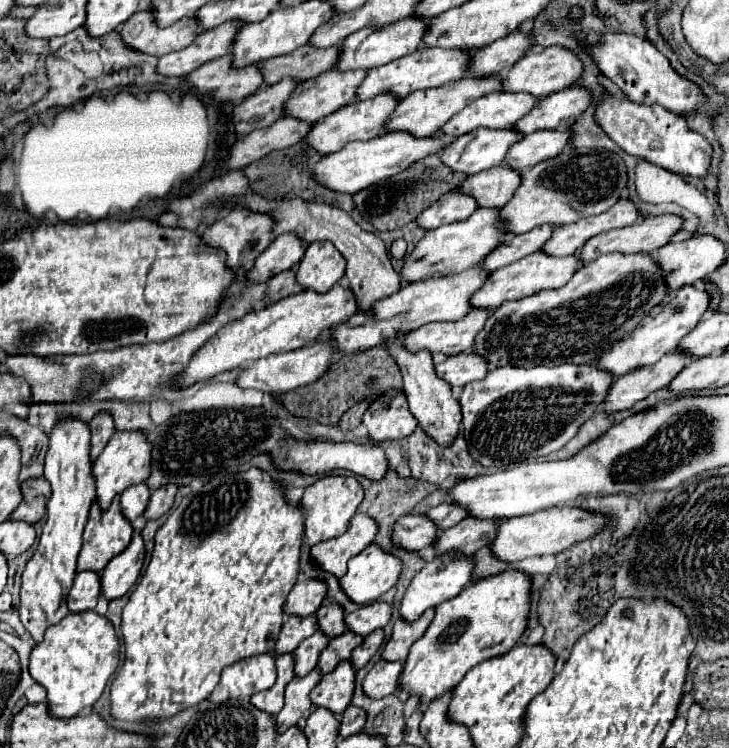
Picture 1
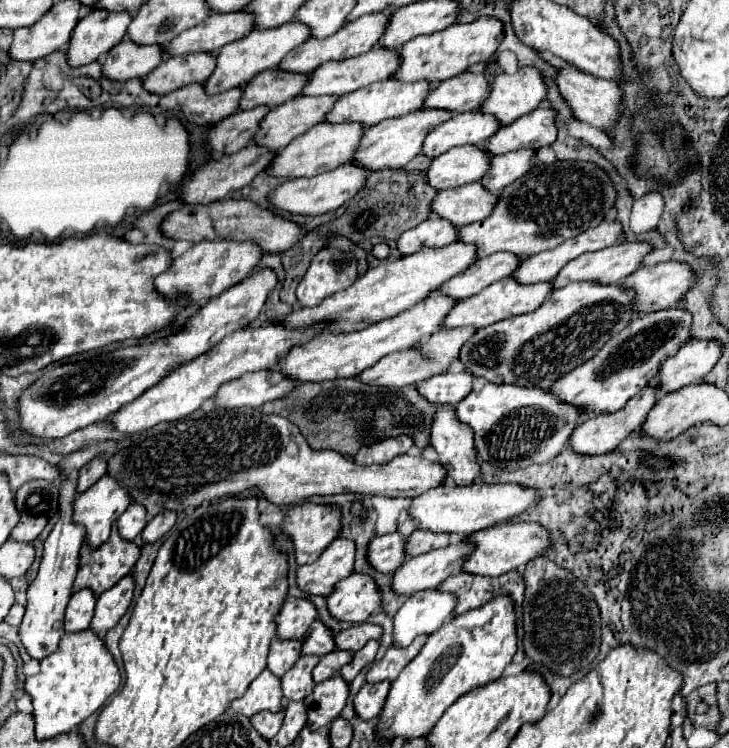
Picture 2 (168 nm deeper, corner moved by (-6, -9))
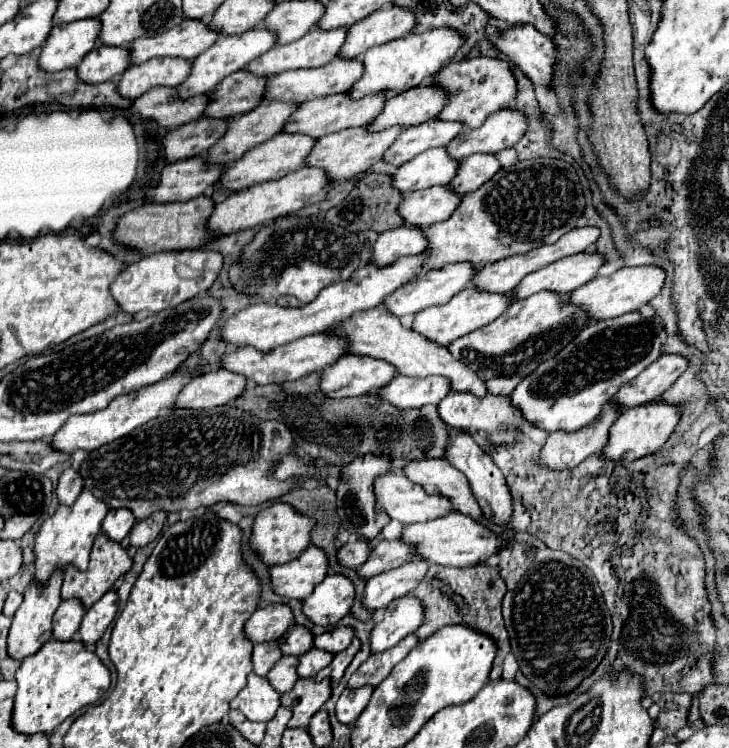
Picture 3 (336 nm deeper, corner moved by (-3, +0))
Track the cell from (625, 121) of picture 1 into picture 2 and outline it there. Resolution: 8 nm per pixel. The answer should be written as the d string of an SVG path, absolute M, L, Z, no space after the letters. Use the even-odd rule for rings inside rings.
M575 66L559 68L553 82L557 84L561 98L567 102L567 106L571 108L571 112L577 120L591 124L601 132L611 132L611 128L617 122L617 114L619 114L619 106L621 106L621 90L617 88L615 82L591 76Z

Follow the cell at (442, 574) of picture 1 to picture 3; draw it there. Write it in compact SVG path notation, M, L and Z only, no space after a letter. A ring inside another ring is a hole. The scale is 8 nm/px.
M404 595L392 601L386 611L384 619L376 623L372 629L372 653L386 651L400 643L406 635L414 633L416 627L424 623L424 605L414 595Z

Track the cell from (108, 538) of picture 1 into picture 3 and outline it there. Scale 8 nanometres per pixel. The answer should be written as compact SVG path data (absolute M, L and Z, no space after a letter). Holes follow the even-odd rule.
M100 533L94 541L94 547L92 547L92 553L90 553L90 565L86 571L80 571L76 569L74 565L66 567L64 571L64 585L62 585L62 599L68 599L68 597L78 597L82 599L84 607L90 607L94 605L108 589L112 589L112 585L116 583L116 579L128 571L128 567L132 567L132 557L128 555L128 551L112 541L106 533Z

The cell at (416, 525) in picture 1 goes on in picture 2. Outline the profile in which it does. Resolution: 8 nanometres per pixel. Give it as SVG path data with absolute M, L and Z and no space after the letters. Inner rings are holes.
M399 532L373 538L369 544L369 556L367 556L367 562L371 564L371 568L383 574L395 572L405 560L405 548L403 548L405 540L407 538L401 536Z

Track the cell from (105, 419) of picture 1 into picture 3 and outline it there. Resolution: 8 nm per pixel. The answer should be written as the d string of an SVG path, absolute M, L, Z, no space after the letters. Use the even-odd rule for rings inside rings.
M70 467L70 469L66 469L66 471L62 473L62 477L60 477L60 481L58 481L56 493L58 493L60 503L72 505L72 503L76 501L76 497L80 495L82 489L84 489L84 479L82 479L80 471L74 469L74 467Z

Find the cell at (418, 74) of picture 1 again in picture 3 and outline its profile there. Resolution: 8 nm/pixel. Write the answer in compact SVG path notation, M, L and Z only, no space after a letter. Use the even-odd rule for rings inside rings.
M378 91L372 95L364 95L362 99L352 99L346 93L336 93L336 95L328 95L324 99L312 99L304 105L300 105L296 109L296 113L288 119L284 131L304 131L306 135L312 135L316 139L348 129L348 127L358 127L358 125L366 125L372 123L372 119L376 119L380 115L380 111L384 109L384 103L388 99L388 91Z

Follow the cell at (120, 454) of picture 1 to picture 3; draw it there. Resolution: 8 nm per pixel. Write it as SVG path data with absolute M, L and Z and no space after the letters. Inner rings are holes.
M86 489L80 493L80 497L74 501L74 505L60 505L56 509L56 513L42 523L42 527L36 535L36 545L34 545L36 579L46 581L50 577L52 569L58 565L64 569L66 565L72 563L78 569L86 569L92 543L94 543L96 535L100 533L102 521L108 511L110 511L110 507L104 501L96 499L92 495L92 491L86 491Z

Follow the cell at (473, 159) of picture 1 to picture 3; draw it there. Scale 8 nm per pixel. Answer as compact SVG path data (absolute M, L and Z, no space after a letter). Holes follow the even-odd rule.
M446 147L428 149L394 173L394 187L402 193L412 193L432 185L446 185L456 177L458 167L460 161L450 157Z

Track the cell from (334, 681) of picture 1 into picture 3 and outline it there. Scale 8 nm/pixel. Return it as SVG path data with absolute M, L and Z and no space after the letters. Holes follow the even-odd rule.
M328 677L322 681L298 679L296 687L288 695L282 695L282 705L292 709L294 713L288 727L308 729L312 715L324 707L330 695L332 695L332 687L330 687Z

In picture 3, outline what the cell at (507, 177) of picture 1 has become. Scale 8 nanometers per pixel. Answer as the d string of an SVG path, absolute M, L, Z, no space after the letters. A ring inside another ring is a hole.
M436 185L406 195L404 203L400 203L400 211L406 223L424 229L432 223L448 219L452 211L456 211L460 201L462 197L450 185Z

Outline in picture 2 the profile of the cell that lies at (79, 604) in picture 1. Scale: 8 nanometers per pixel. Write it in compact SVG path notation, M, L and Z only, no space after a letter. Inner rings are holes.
M79 590L71 596L65 610L65 632L83 632L89 628L95 608L95 594L91 590Z

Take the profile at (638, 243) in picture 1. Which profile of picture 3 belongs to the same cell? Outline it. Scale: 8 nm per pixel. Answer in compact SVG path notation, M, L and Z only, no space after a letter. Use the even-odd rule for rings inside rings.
M598 251L564 257L560 261L550 263L548 267L544 267L540 271L524 277L520 287L516 287L512 291L512 295L514 295L514 299L524 299L542 289L570 295L574 289L592 281L592 277L596 277L596 273L600 271L600 267L604 263L606 263L606 257Z

